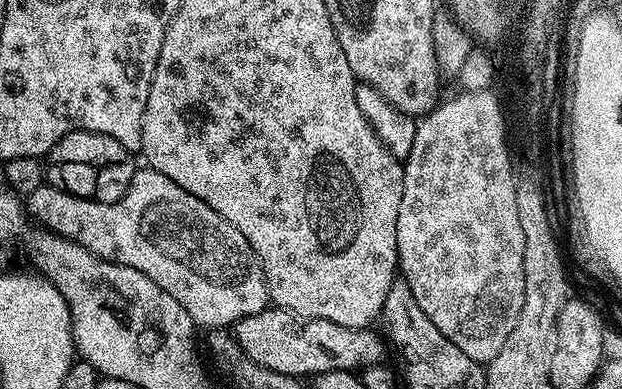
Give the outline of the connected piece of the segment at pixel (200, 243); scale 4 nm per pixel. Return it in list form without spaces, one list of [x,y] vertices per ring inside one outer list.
[[[150,167],[136,168],[133,179],[121,195],[113,203],[92,201],[89,197],[78,197],[44,183],[37,191],[26,194],[25,209],[28,214],[44,229],[61,235],[65,239],[75,241],[89,252],[107,261],[115,261],[119,265],[133,267],[133,271],[141,271],[141,275],[149,275],[161,291],[169,291],[185,311],[195,320],[196,326],[207,325],[208,330],[234,327],[241,319],[249,315],[257,315],[268,308],[267,280],[263,274],[263,264],[249,247],[249,239],[233,227],[213,207],[201,203],[197,195],[189,195],[185,187],[177,187],[173,179],[165,179],[156,169]]]

